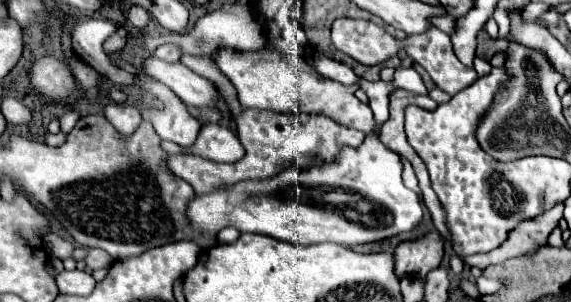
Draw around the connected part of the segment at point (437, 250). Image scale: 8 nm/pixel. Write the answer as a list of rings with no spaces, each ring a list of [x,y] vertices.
[[[429,233],[417,241],[401,243],[395,249],[395,273],[403,277],[425,279],[429,271],[437,269],[443,257],[443,237],[439,233]]]

